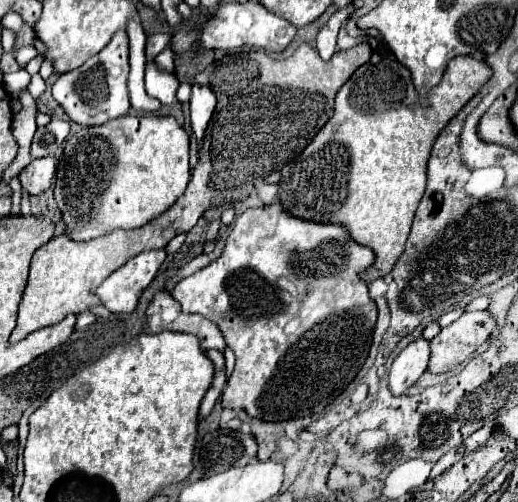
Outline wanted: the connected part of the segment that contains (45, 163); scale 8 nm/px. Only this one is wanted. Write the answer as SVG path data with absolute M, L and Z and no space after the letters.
M56 157L34 159L28 167L20 171L22 189L30 195L40 195L52 185L54 173L56 173Z

